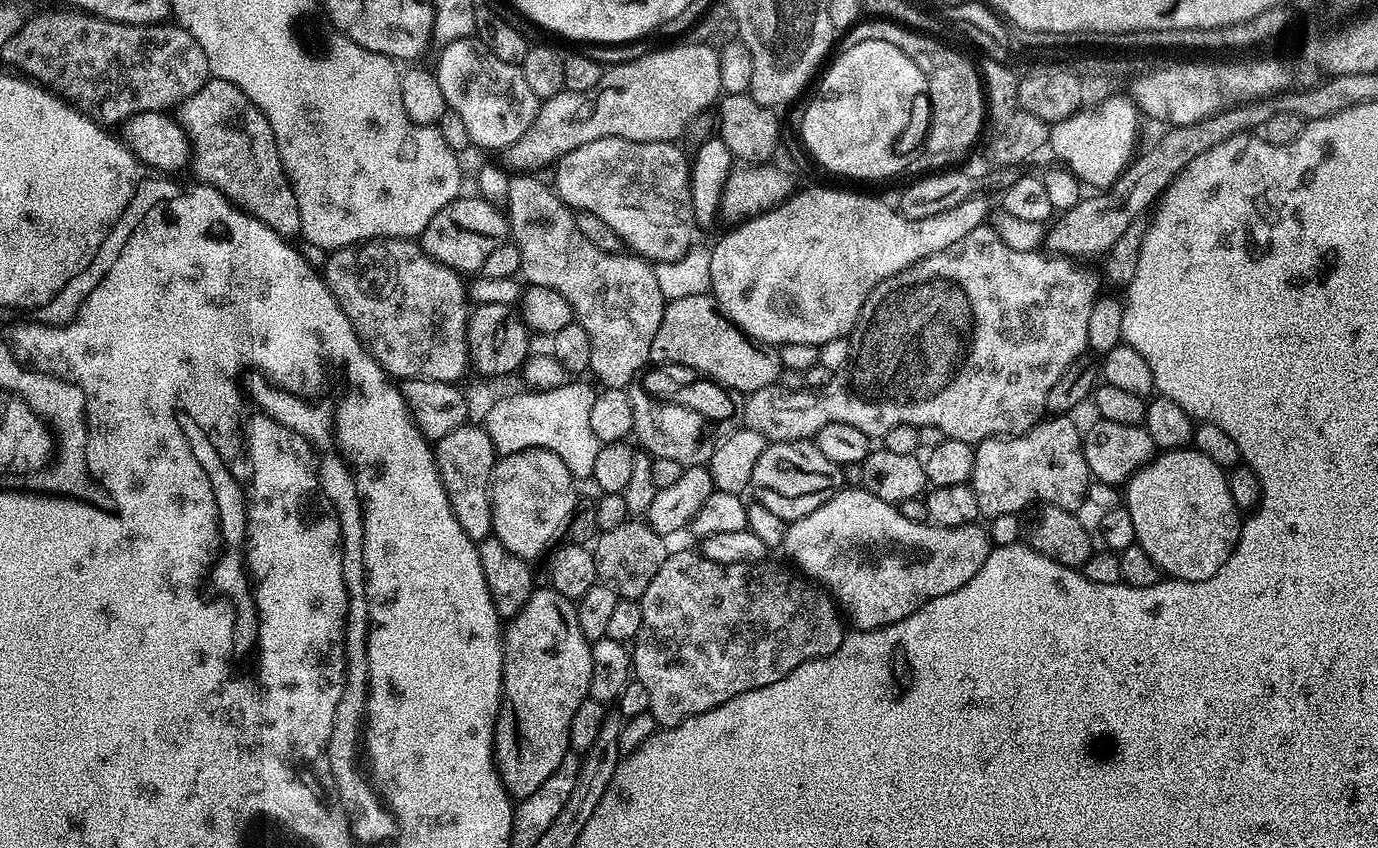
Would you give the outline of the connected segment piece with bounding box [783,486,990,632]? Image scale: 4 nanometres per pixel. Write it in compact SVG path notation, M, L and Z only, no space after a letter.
M845 486L841 488L840 492L834 498L830 498L830 502L818 506L818 510L814 510L810 514L806 514L802 518L798 518L788 524L788 533L784 539L783 551L785 553L788 552L789 558L797 564L795 567L809 581L815 582L819 587L827 591L828 595L842 609L847 623L853 629L869 632L875 628L884 628L887 624L893 624L910 614L914 614L914 610L918 610L927 600L933 600L942 594L950 594L950 590L958 590L962 586L966 586L966 582L970 582L970 578L974 578L974 574L978 574L978 570L982 570L982 562L986 562L990 551L988 536L980 527L979 523L975 523L958 526L957 528L938 528L931 522L926 524L910 522L910 518L902 518L897 505L882 502L882 498L874 498L874 494L870 494L862 486Z

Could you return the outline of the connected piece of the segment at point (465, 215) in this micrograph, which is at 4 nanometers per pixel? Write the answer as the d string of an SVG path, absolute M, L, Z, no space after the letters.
M461 195L452 200L434 218L430 218L430 226L418 237L421 250L430 254L442 266L450 266L461 274L476 274L483 269L486 257L497 246L502 246L509 239L507 215L497 205L479 195Z

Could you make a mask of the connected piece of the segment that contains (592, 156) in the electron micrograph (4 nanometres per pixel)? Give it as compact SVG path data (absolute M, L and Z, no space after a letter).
M598 138L598 142L586 142L586 146L578 146L576 150L570 150L561 156L554 165L556 171L556 184L554 183L554 191L567 207L576 212L589 212L590 214L598 214L598 218L602 218L602 222L606 222L606 226L610 226L610 230L614 230L614 234L618 234L623 238L625 245L635 255L649 261L673 261L682 258L694 244L692 232L694 233L694 221L692 218L692 203L690 202L690 160L680 149L681 145L676 142L663 144L662 142L630 142L626 138Z

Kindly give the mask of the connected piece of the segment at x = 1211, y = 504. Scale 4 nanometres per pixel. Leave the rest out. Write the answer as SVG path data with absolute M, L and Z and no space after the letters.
M1189 446L1187 448L1174 448L1171 450L1161 451L1159 454L1152 457L1151 462L1144 468L1139 468L1138 471L1132 475L1131 478L1126 482L1126 489L1128 488L1128 493L1125 494L1123 503L1130 510L1130 519L1134 521L1134 534L1136 535L1136 543L1142 546L1142 550L1146 550L1146 554L1150 554L1150 558L1154 563L1156 563L1156 567L1160 569L1161 573L1165 577L1174 579L1174 580L1189 580L1190 582L1198 582L1199 580L1205 580L1206 578L1210 578L1214 574L1218 574L1218 570L1220 567L1226 563L1232 556L1232 551L1236 549L1236 543L1238 542L1238 538L1240 537L1240 525L1242 523L1242 512L1241 509L1237 508L1236 503L1234 502L1234 498L1230 498L1230 486L1228 485L1228 472L1225 469L1219 468L1217 464L1214 462L1210 462L1210 458L1206 458L1206 454L1202 454L1196 447Z

